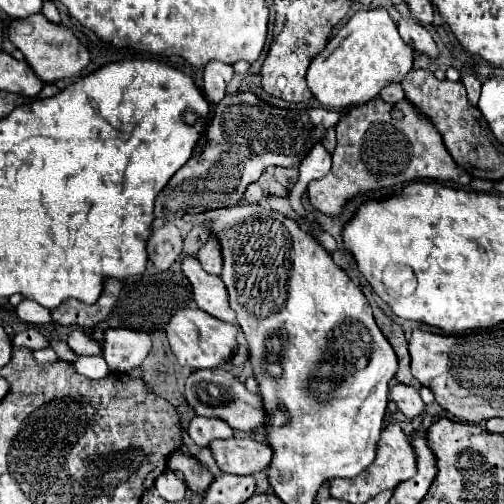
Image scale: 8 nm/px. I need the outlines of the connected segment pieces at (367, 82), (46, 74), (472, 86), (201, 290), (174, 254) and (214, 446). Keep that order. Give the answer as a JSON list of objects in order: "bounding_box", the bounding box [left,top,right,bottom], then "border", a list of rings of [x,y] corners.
[{"bounding_box":[307,9,413,109],"border":[[[359,9],[313,58],[307,69],[307,85],[321,105],[347,109],[349,105],[363,105],[375,99],[379,91],[391,83],[401,83],[411,69],[413,51],[403,43],[389,13],[385,9]]]},{"bounding_box":[9,13,89,83],"border":[[[37,13],[27,19],[33,25],[33,31],[29,35],[15,35],[9,33],[9,41],[23,53],[27,65],[33,69],[33,73],[45,81],[53,83],[57,79],[67,79],[79,75],[87,65],[89,65],[89,53],[87,49],[79,43],[79,39],[63,25],[55,25],[45,19],[45,15]]]},{"bounding_box":[462,74,481,105],"border":[[[467,74],[463,76],[462,83],[467,89],[467,97],[469,97],[469,103],[471,105],[477,105],[479,101],[479,95],[481,95],[481,81],[474,74]]]},{"bounding_box":[181,257,237,325],"border":[[[187,257],[181,263],[183,263],[181,267],[183,267],[185,277],[193,285],[193,299],[195,299],[197,307],[215,319],[235,325],[237,323],[235,311],[231,311],[231,307],[229,307],[227,289],[223,287],[221,277],[207,275],[195,257]]]},{"bounding_box":[147,223,183,271],"border":[[[165,223],[163,227],[155,229],[151,239],[147,241],[149,261],[161,271],[169,269],[181,257],[181,251],[183,251],[183,239],[173,223]]]},{"bounding_box":[209,437,271,475],"border":[[[251,437],[215,439],[209,445],[219,469],[233,475],[253,475],[271,463],[271,447]]]}]

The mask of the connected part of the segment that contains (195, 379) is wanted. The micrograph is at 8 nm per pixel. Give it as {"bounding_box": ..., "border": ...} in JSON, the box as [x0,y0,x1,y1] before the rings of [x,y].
{"bounding_box":[185,369,267,431],"border":[[[201,369],[191,373],[185,385],[185,397],[197,415],[223,419],[237,431],[255,431],[257,427],[267,423],[267,409],[261,395],[247,391],[247,387],[225,369]]]}

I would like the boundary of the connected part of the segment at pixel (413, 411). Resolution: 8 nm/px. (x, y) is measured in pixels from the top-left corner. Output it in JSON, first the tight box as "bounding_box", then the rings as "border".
{"bounding_box":[389,383,425,417],"border":[[[397,383],[391,387],[389,391],[389,397],[397,403],[397,409],[405,415],[405,417],[419,417],[423,411],[425,411],[425,403],[419,399],[419,391],[409,387],[409,385],[403,385],[403,383]]]}

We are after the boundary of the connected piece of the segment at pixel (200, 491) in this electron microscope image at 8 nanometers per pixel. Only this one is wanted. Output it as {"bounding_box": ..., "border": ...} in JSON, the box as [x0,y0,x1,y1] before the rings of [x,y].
{"bounding_box":[167,449,213,495],"border":[[[175,449],[175,451],[169,455],[167,465],[169,465],[171,471],[179,469],[179,471],[183,473],[185,485],[187,485],[195,495],[205,495],[207,487],[213,483],[213,475],[211,475],[197,459],[193,459],[191,455],[185,455],[183,449]]]}

